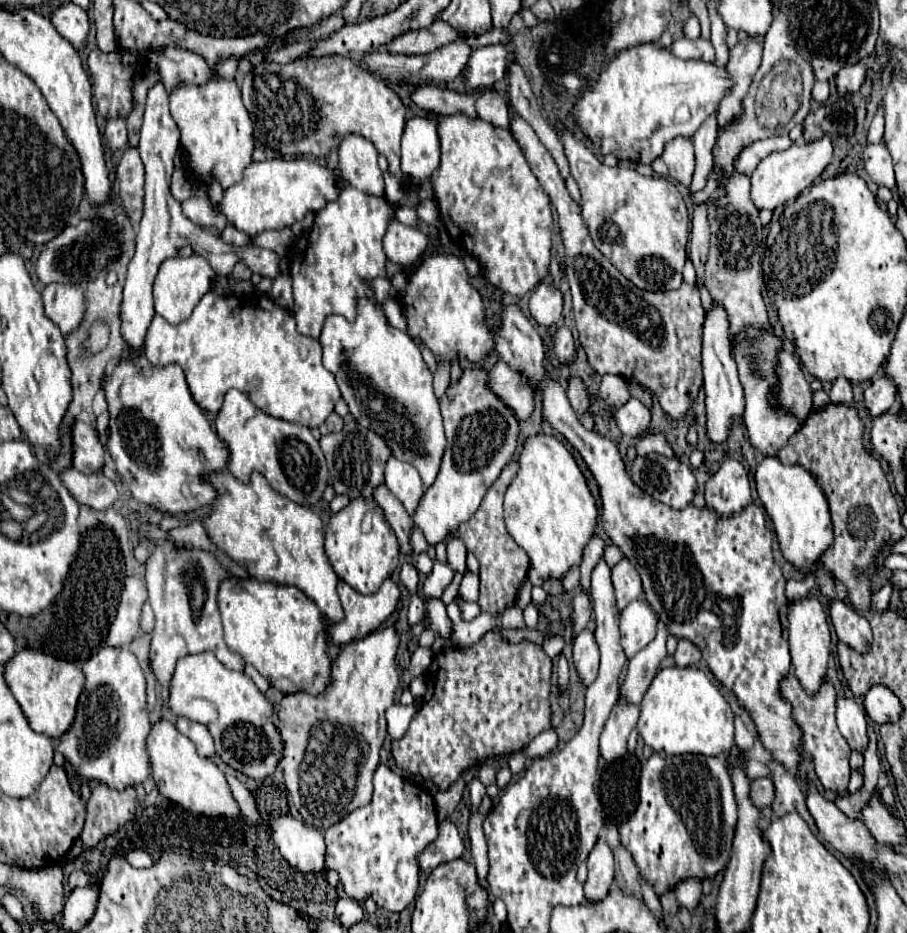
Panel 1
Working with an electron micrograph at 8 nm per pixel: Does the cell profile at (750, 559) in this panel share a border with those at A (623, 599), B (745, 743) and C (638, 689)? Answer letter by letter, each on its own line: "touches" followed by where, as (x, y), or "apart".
A: touches (638, 575)
B: touches (755, 733)
C: touches (664, 625)

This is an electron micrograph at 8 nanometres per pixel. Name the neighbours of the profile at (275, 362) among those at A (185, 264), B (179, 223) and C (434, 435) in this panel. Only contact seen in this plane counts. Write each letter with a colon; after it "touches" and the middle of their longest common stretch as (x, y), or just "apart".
A: touches (192, 310)
B: touches (145, 334)
C: touches (328, 370)

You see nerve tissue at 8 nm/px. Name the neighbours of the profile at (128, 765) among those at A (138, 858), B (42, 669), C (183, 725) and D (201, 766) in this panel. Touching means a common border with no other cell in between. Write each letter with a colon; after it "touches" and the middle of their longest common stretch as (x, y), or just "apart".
A: apart
B: touches (77, 704)
C: apart
D: touches (147, 751)

